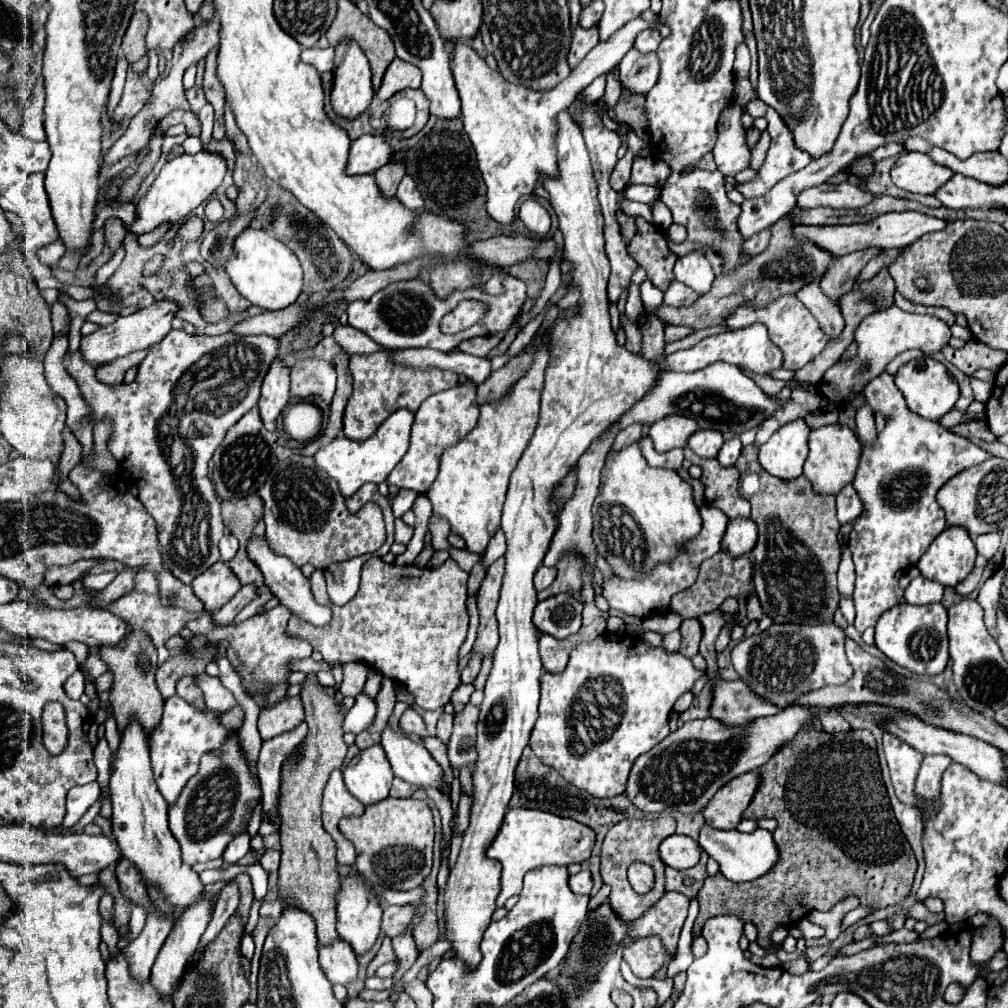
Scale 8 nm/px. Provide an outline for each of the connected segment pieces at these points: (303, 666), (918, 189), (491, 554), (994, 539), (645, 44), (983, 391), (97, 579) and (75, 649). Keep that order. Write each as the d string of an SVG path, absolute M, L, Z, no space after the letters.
M310 657L304 660L296 660L296 662L292 662L292 664L290 664L290 669L292 670L292 672L301 671L308 674L308 673L318 673L321 670L330 671L331 666L328 665L325 661L316 663Z
M922 152L900 154L892 168L892 182L908 192L934 194L936 188L944 186L952 178L952 170L936 164Z
M498 530L498 532L492 536L492 540L490 540L488 548L486 548L486 554L484 554L484 566L488 568L488 566L492 564L492 560L504 556L504 552L506 552L506 538L504 538L504 532Z
M990 532L990 534L978 536L976 538L976 548L984 558L992 558L1000 548L1000 534L998 532Z
M648 28L648 32L640 32L640 36L636 36L634 48L636 48L638 52L654 52L654 50L658 48L660 40L662 40L662 38L660 38L658 30Z
M971 377L970 384L973 390L974 399L986 403L992 395L993 382L986 382Z
M116 571L104 572L99 575L86 575L83 577L83 584L85 588L94 589L94 590L103 590L118 573Z
M67 642L66 644L62 644L62 647L73 652L80 665L85 662L87 656L89 655L88 647L82 642Z

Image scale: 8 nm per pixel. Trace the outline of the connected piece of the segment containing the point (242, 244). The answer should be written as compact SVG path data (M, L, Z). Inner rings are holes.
M248 226L234 240L234 256L228 258L226 274L234 288L254 306L266 310L288 308L302 292L302 268L294 252L262 228Z

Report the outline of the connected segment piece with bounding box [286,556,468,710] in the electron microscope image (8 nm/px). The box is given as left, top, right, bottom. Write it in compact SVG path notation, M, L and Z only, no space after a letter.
M372 556L362 566L362 580L358 594L344 606L336 606L330 602L326 594L326 582L322 570L316 570L310 576L312 594L318 604L332 608L332 622L324 628L314 628L296 616L288 622L288 636L296 636L308 640L310 646L322 652L324 660L330 664L346 664L346 662L364 662L386 678L392 678L408 688L414 696L414 704L424 710L438 710L450 702L452 692L460 686L458 674L458 650L466 640L468 632L468 612L466 612L466 582L468 572L464 572L452 558L448 558L440 568L418 568L418 566L394 566L382 562L382 558Z

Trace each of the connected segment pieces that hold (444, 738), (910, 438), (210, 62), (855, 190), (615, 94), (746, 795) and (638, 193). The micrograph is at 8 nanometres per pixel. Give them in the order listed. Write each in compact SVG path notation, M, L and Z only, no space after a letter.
M442 714L440 720L438 720L438 732L436 732L436 738L442 742L442 744L448 744L448 736L452 734L452 714Z
M888 372L870 380L864 396L870 408L886 418L886 426L878 434L872 450L864 446L856 480L852 482L864 502L864 512L856 520L848 540L856 566L854 626L858 632L874 626L886 610L902 602L904 592L898 586L896 572L914 566L930 542L946 528L944 510L936 502L938 488L958 472L992 458L990 452L950 432L940 422L916 416L904 404L904 396Z
M212 48L206 56L206 74L204 74L204 94L206 100L216 110L214 122L214 138L224 136L224 90L216 78L216 48Z
M842 182L842 184L820 184L814 188L804 190L798 196L798 206L800 208L818 208L818 206L828 206L828 208L862 208L874 200L874 194L864 190L858 184Z
M614 69L610 70L607 73L606 90L603 100L607 104L609 116L614 122L620 122L620 120L614 116L614 106L621 96L621 89L620 83L614 78Z
M748 772L744 776L736 776L736 780L728 782L720 792L704 808L704 818L712 828L718 830L732 830L740 824L744 810L752 802L756 788L760 784L758 772Z
M648 184L634 186L634 192L626 190L626 198L646 202L646 204L652 204L654 200L658 200L658 196L660 196L660 188L658 186L648 186Z

